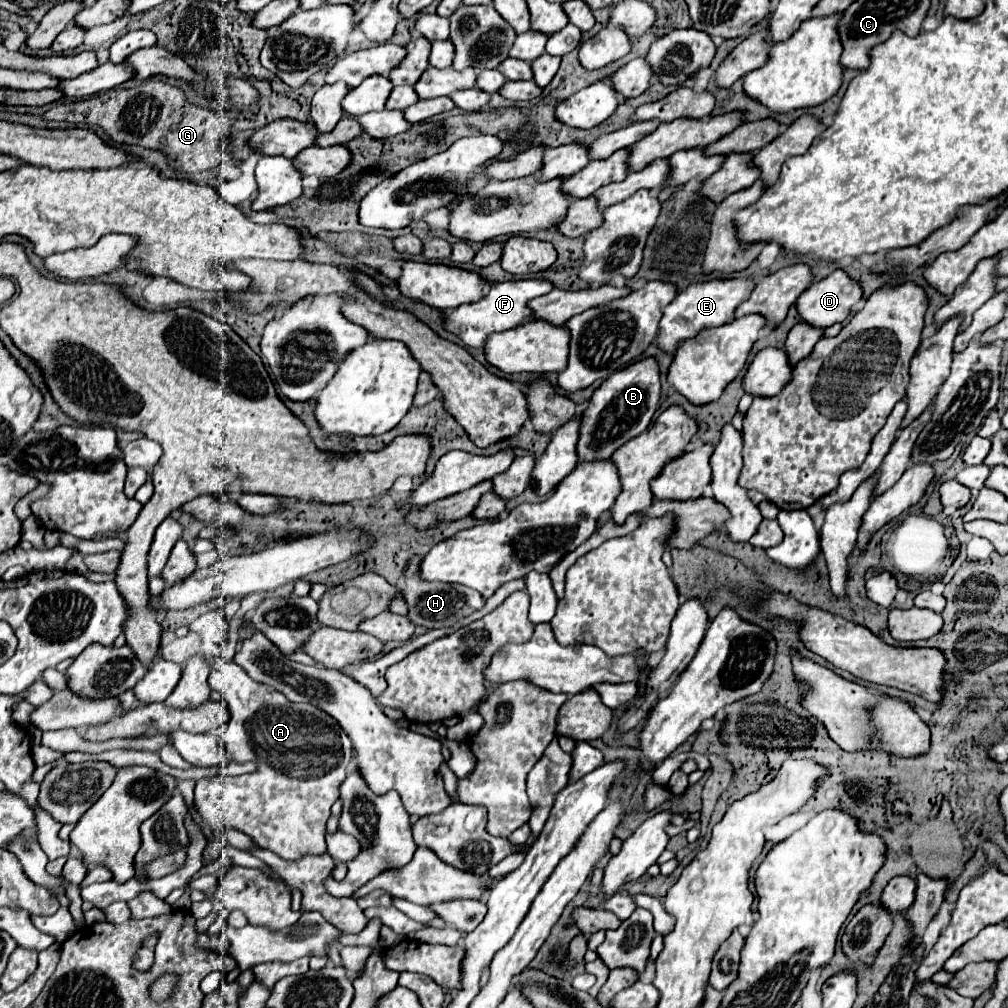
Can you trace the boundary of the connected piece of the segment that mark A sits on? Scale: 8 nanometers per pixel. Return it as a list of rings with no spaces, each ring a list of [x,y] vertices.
[[[216,657],[208,681],[212,689],[218,689],[224,695],[230,707],[230,721],[222,737],[226,749],[230,751],[230,757],[240,763],[256,761],[258,771],[240,777],[216,775],[216,777],[198,779],[194,787],[194,797],[202,819],[210,819],[212,815],[218,815],[224,827],[234,827],[242,831],[258,847],[268,849],[286,861],[298,861],[306,855],[326,853],[326,845],[324,845],[326,821],[330,817],[332,803],[340,797],[340,785],[346,779],[348,763],[352,759],[352,743],[348,741],[348,735],[340,729],[340,725],[336,725],[336,721],[332,721],[332,717],[328,717],[328,713],[308,703],[302,705],[290,703],[276,689],[252,681],[244,673],[244,669],[240,669],[234,661],[226,665],[222,659]]]

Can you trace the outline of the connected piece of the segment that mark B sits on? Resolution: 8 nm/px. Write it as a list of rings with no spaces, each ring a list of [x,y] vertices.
[[[652,357],[640,359],[616,373],[612,373],[590,397],[588,407],[582,415],[580,437],[576,445],[578,463],[606,461],[626,441],[634,439],[650,425],[654,411],[660,401],[660,373]]]

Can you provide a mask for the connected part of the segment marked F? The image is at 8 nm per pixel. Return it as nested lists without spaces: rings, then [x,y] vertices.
[[[518,279],[518,281],[492,283],[488,287],[488,291],[484,291],[480,301],[466,303],[466,305],[460,305],[456,309],[442,311],[444,329],[454,333],[456,337],[460,337],[468,347],[482,347],[484,337],[488,337],[488,333],[506,331],[506,329],[518,327],[524,321],[528,321],[528,317],[532,315],[532,311],[526,307],[528,301],[534,299],[534,297],[540,297],[548,291],[552,291],[552,283],[544,281],[544,279]]]

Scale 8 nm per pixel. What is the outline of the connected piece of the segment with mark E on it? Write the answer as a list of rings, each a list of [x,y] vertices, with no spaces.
[[[714,279],[706,283],[692,283],[688,289],[678,293],[664,309],[664,317],[660,321],[654,343],[658,345],[658,349],[674,355],[682,341],[696,337],[702,329],[730,323],[734,319],[734,309],[740,305],[740,301],[744,301],[744,297],[748,297],[748,293],[752,293],[752,285],[752,279]]]

